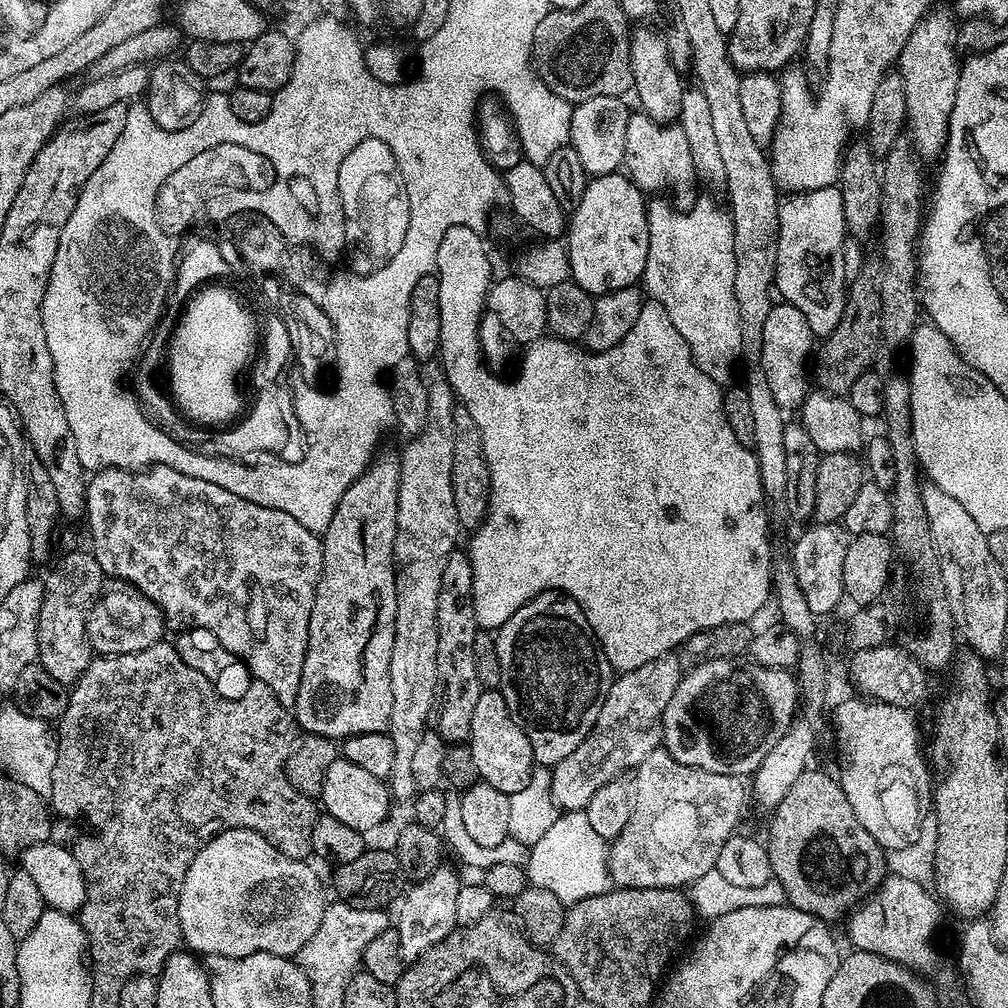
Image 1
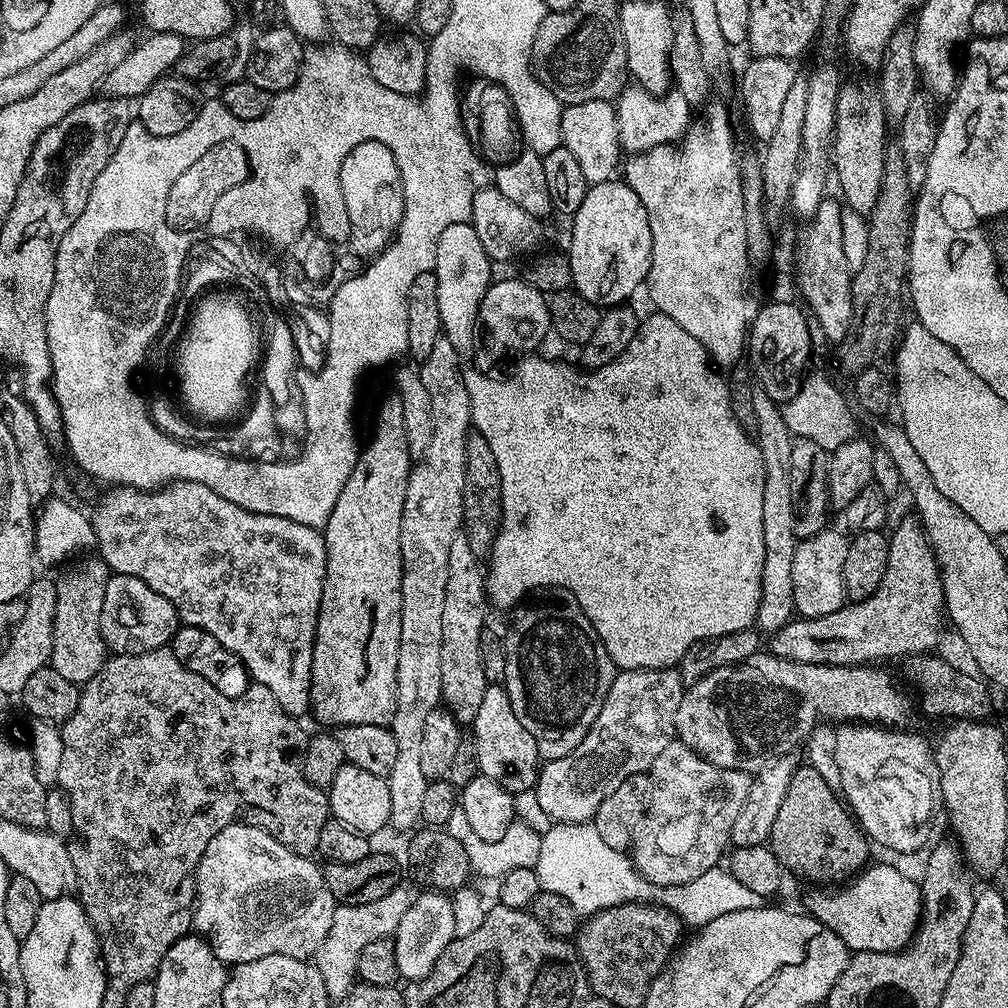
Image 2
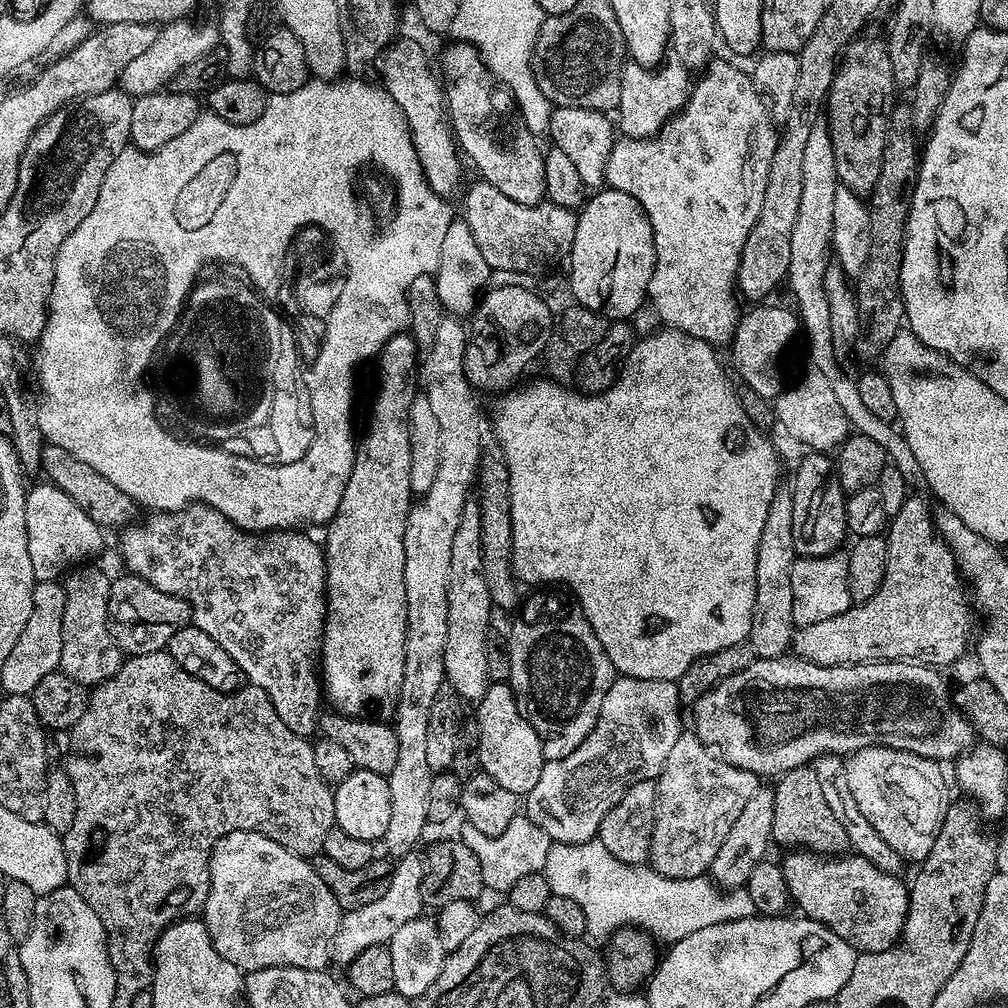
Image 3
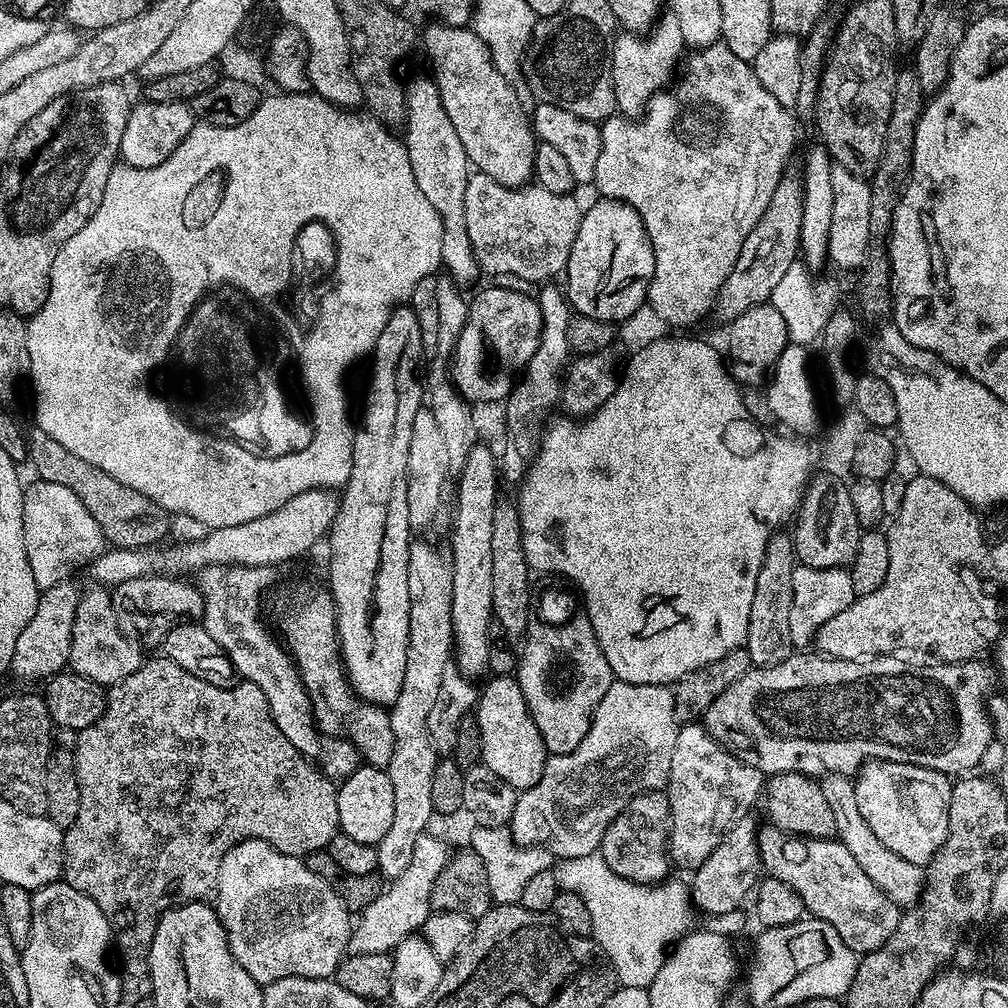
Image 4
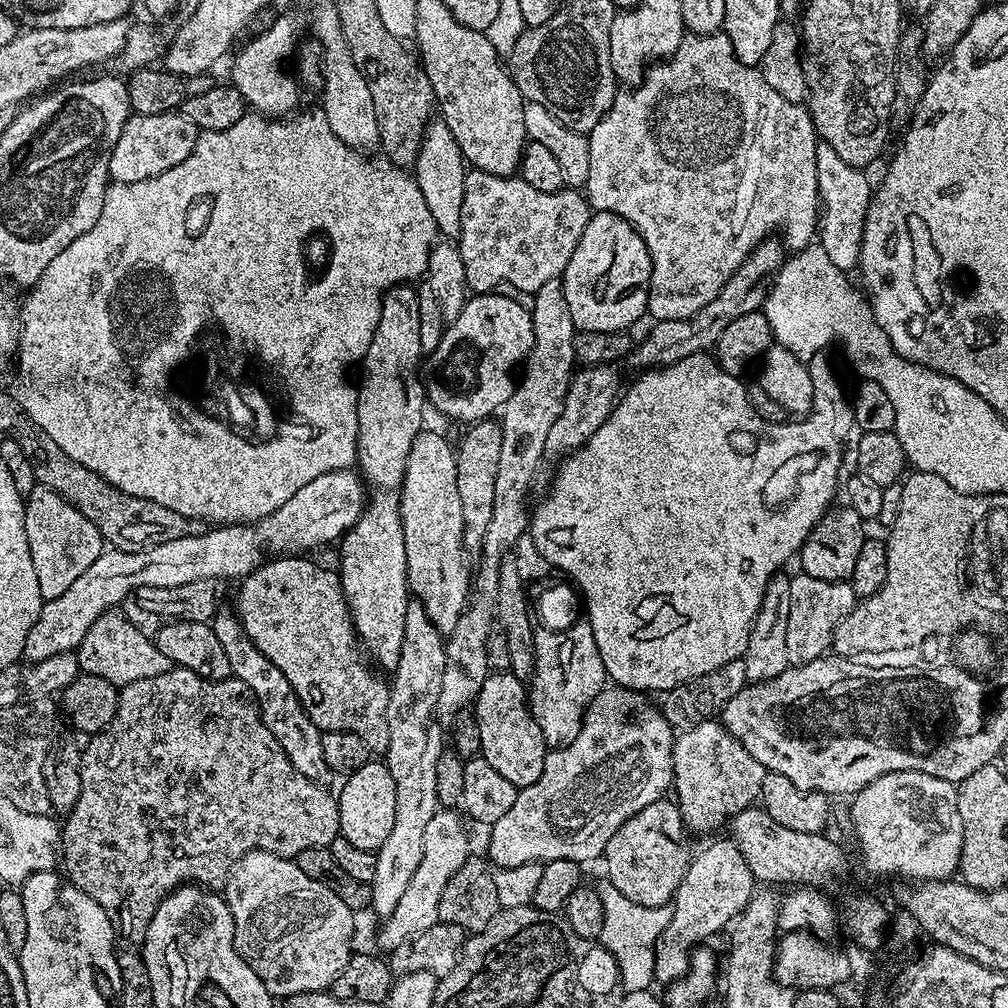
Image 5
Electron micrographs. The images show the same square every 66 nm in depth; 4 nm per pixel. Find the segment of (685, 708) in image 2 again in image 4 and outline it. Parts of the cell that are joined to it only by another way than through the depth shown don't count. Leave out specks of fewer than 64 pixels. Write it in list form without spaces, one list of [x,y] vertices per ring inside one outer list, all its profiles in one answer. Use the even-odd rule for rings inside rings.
[[[800,650],[774,666],[766,666],[765,668],[754,666],[749,672],[742,674],[742,678],[738,678],[738,682],[734,682],[734,686],[726,686],[726,690],[722,690],[722,694],[718,694],[718,698],[714,698],[711,706],[704,711],[702,723],[707,728],[708,733],[722,747],[735,754],[742,762],[754,766],[758,771],[765,774],[797,772],[803,776],[821,778],[832,773],[852,778],[869,760],[906,762],[914,766],[929,768],[935,772],[942,772],[949,778],[971,773],[975,769],[972,767],[987,754],[988,747],[994,744],[992,718],[989,715],[989,705],[986,703],[993,691],[993,689],[991,690],[992,680],[994,684],[993,669],[989,665],[988,669],[986,665],[980,664],[979,659],[959,664],[936,662],[936,665],[903,664],[900,660],[903,659],[897,658],[895,655],[867,660],[831,660],[828,656],[821,656],[812,650]]]

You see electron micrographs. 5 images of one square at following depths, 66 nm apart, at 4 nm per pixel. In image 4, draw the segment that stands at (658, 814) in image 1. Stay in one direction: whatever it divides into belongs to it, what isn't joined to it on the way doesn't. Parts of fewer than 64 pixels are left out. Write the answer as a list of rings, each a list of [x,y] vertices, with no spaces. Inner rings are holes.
[[[688,722],[683,725],[674,742],[674,754],[670,754],[670,774],[666,785],[666,795],[670,806],[668,821],[668,854],[673,865],[681,864],[688,870],[695,870],[713,853],[714,848],[722,842],[723,836],[739,822],[742,817],[749,815],[751,809],[757,807],[761,799],[765,773],[754,766],[742,762],[735,754],[722,747],[708,733],[707,728],[700,722]]]

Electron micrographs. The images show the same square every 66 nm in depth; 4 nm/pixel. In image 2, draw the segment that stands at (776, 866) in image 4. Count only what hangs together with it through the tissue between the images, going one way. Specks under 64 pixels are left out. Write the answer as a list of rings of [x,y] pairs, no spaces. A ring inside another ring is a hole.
[[[872,862],[851,877],[850,882],[837,888],[840,888],[837,892],[810,893],[803,907],[807,915],[838,934],[849,953],[900,952],[912,943],[922,911],[920,886],[902,869]]]

